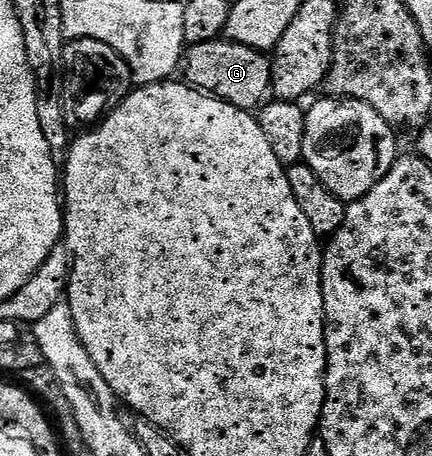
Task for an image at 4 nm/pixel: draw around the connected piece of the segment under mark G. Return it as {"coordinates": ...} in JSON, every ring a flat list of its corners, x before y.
{"coordinates":[[227,38,191,45,182,60,182,76,184,72,183,79,191,87,230,102,243,112,259,109,269,99,271,68,271,59,265,53]]}

